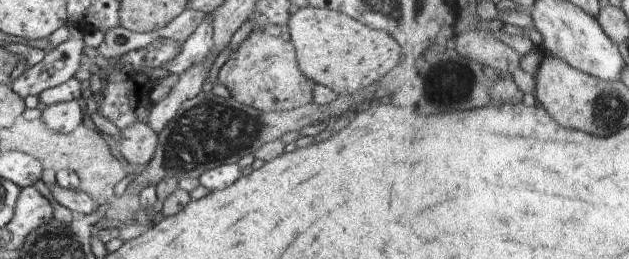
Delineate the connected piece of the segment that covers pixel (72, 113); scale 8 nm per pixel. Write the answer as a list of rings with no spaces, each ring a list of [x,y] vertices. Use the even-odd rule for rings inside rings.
[[[80,99],[50,105],[43,110],[41,119],[47,127],[57,133],[71,133],[77,126],[82,125],[85,113],[84,103]]]

